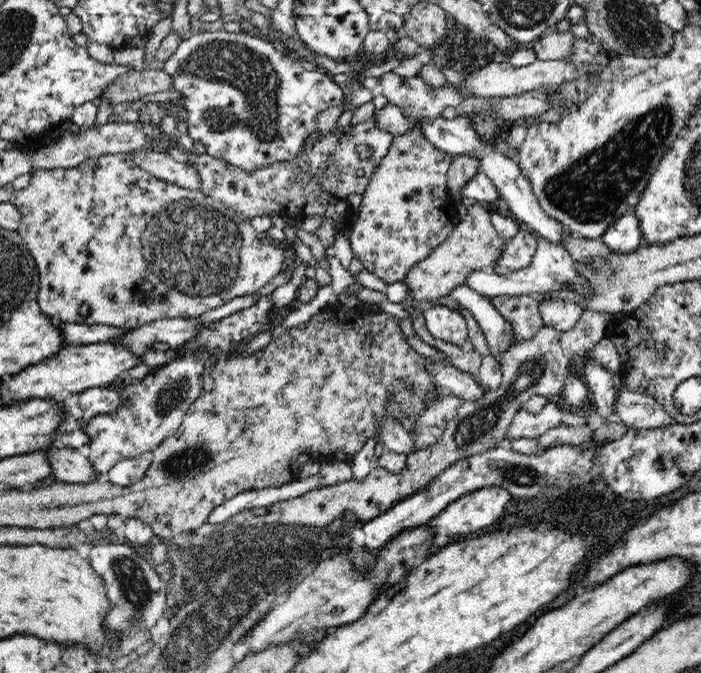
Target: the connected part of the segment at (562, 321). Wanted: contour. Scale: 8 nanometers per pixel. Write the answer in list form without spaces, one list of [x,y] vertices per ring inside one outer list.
[[[550,295],[539,302],[539,311],[545,327],[568,331],[577,324],[583,308],[572,300],[553,298]]]

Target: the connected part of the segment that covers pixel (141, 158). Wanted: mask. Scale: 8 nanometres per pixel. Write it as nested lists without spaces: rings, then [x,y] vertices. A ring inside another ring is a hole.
[[[136,149],[131,152],[132,160],[154,177],[165,182],[202,192],[202,179],[198,171],[188,163],[176,161],[169,153],[160,153],[150,149]]]

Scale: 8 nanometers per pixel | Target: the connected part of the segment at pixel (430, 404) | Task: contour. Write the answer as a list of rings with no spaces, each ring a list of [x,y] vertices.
[[[438,387],[432,392],[430,400],[424,400],[424,408],[418,414],[410,414],[413,428],[408,431],[412,441],[420,451],[426,452],[434,444],[443,430],[464,404],[464,399],[455,394],[447,394]]]

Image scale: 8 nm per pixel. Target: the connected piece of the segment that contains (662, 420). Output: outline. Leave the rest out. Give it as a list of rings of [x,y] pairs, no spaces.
[[[618,368],[621,384],[614,402],[614,417],[630,428],[660,428],[664,424],[674,424],[674,419],[666,413],[661,404],[648,394],[634,392],[625,383],[622,368]]]

